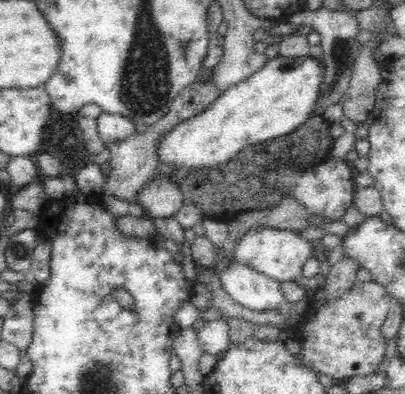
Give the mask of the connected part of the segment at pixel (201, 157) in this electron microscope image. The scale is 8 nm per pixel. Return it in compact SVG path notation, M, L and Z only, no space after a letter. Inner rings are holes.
M278 54L276 58L267 59L257 72L248 76L243 82L224 90L207 110L181 122L165 136L161 136L159 150L157 150L159 165L169 165L173 170L185 167L188 169L209 167L210 169L218 167L221 162L227 162L231 156L235 156L239 150L243 150L251 144L294 132L306 122L313 114L313 110L317 108L321 84L323 84L323 64L318 57L307 55L291 58Z

